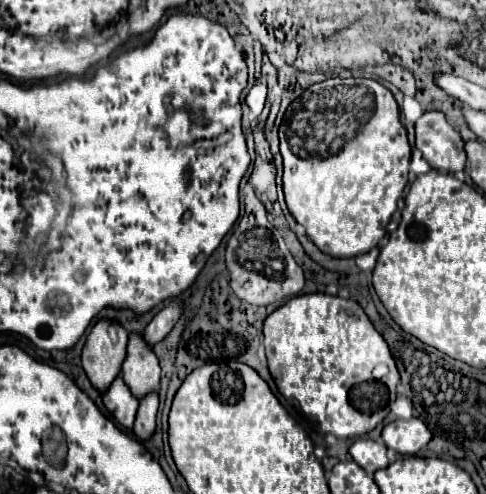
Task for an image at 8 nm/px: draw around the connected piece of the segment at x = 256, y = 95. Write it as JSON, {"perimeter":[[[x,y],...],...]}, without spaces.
{"perimeter":[[[254,84],[246,96],[246,104],[250,106],[250,112],[254,116],[260,116],[260,112],[264,110],[264,102],[266,102],[266,84]]]}

